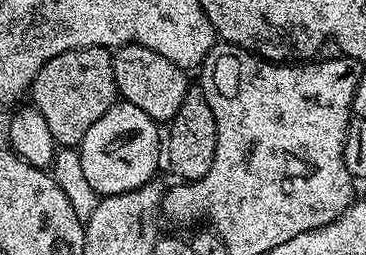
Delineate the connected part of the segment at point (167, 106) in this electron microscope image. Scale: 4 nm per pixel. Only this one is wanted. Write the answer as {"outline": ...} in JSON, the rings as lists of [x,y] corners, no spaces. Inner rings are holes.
{"outline":[[[142,45],[120,46],[113,53],[113,70],[120,100],[135,103],[139,111],[147,111],[147,115],[158,123],[172,119],[175,111],[179,111],[179,103],[183,103],[186,91],[191,88],[190,82],[185,82],[186,70]]]}

